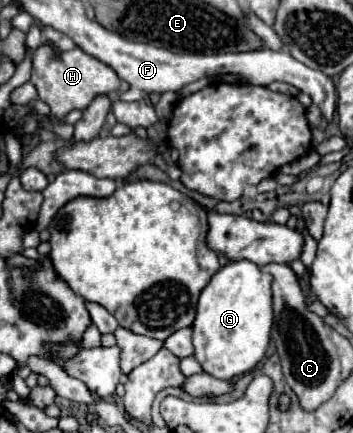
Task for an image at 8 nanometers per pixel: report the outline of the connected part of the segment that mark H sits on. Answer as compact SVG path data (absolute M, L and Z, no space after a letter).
M43 43L33 53L31 83L37 87L39 99L51 107L51 115L63 119L73 109L85 109L97 95L115 93L119 89L121 79L109 65L103 65L103 61L91 57L81 47L75 47L71 51L61 51L59 57L55 57L55 49Z

